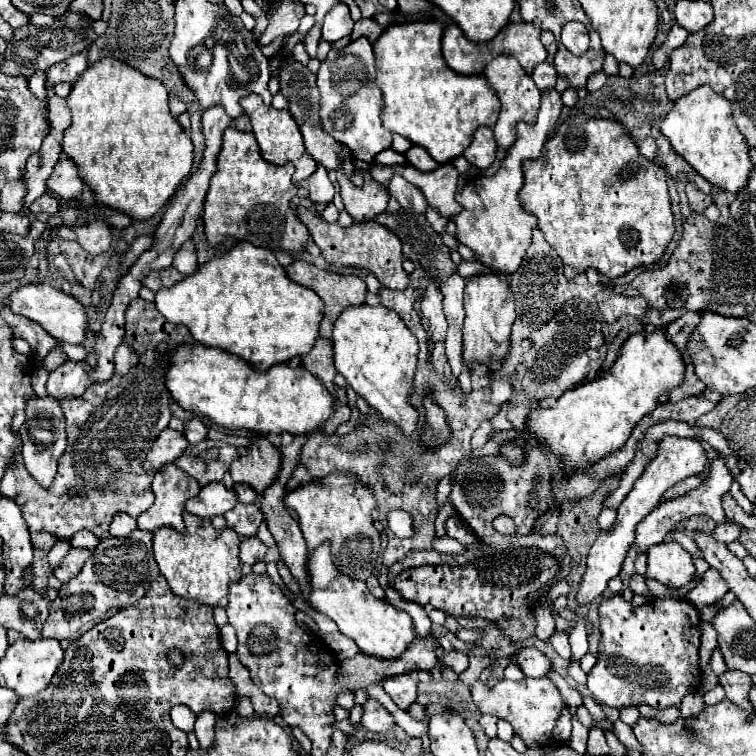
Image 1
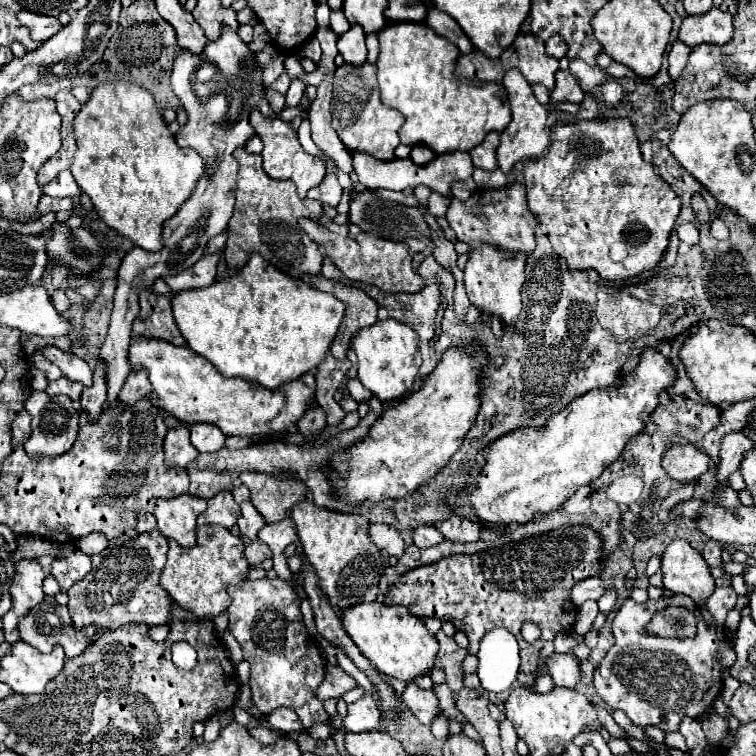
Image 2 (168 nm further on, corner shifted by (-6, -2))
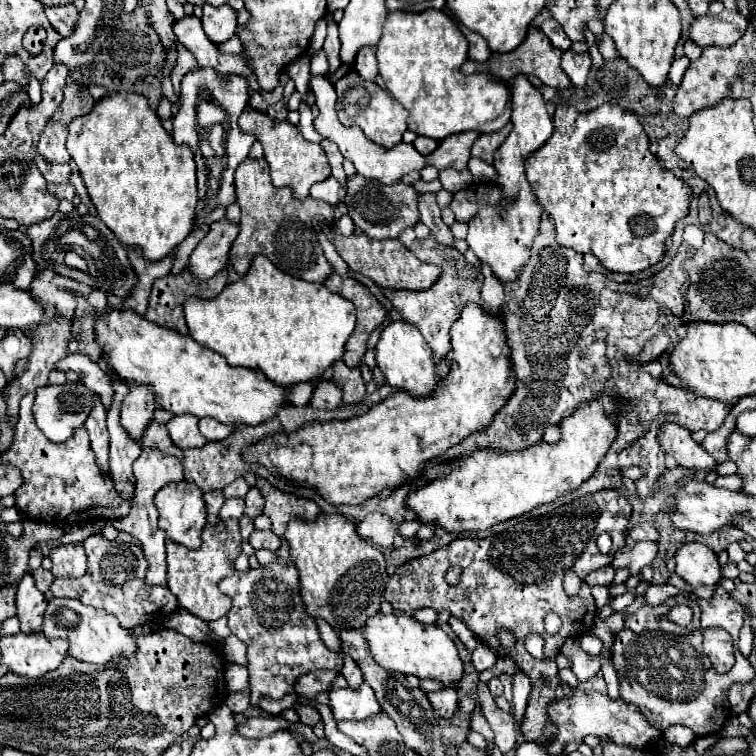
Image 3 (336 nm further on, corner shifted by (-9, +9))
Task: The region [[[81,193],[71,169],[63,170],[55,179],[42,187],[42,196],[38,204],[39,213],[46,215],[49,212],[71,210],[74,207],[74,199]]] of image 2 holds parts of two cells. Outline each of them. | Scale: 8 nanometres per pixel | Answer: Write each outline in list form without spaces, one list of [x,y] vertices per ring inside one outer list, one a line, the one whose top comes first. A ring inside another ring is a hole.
[[[71,169],[61,171],[55,179],[42,187],[42,195],[49,195],[52,198],[69,197],[75,199],[81,193],[81,188],[71,174]]]
[[[42,195],[39,199],[38,210],[41,215],[46,215],[49,212],[59,212],[71,210],[74,207],[74,199],[66,198],[52,198],[49,195]]]

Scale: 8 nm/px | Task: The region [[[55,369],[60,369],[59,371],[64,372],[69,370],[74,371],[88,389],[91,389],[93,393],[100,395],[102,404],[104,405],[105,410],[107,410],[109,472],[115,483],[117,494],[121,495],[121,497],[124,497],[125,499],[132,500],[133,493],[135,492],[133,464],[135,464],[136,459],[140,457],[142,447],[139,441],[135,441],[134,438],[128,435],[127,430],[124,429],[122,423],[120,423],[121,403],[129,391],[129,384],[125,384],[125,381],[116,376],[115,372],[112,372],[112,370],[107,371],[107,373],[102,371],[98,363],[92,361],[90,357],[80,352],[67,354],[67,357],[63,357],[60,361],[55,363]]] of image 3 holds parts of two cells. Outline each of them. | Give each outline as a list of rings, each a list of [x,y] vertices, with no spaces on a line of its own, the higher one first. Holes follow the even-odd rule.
[[[76,352],[67,354],[67,357],[63,357],[56,362],[55,369],[64,372],[74,371],[88,389],[100,395],[105,410],[108,410],[109,405],[112,404],[113,389],[109,381],[109,375],[100,369],[98,363],[92,361],[84,353]]]
[[[107,371],[113,389],[112,404],[107,410],[107,431],[109,434],[109,472],[116,486],[117,494],[132,500],[135,492],[133,464],[142,453],[139,441],[135,441],[120,423],[121,403],[129,391],[129,384]]]

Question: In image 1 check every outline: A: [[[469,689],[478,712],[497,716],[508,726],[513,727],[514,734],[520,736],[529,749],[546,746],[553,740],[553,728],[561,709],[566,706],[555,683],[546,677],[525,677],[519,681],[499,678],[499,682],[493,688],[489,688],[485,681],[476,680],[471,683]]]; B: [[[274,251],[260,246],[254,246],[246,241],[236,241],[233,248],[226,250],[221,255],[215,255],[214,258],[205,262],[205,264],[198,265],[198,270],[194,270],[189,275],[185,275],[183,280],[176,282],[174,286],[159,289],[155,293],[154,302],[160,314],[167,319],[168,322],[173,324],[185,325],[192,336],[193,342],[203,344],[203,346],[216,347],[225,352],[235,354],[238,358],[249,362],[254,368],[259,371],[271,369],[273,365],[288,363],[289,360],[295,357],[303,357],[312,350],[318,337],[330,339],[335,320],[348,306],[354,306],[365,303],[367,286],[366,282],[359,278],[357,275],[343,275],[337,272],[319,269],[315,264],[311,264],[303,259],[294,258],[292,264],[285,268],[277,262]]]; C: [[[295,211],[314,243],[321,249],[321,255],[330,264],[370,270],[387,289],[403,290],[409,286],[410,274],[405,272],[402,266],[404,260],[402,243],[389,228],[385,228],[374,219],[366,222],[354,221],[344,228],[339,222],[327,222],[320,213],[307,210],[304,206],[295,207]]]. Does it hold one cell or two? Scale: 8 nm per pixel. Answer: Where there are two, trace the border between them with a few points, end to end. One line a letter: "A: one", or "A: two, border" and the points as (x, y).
A: one
B: two, border (284, 268), (291, 279), (310, 287), (322, 301), (320, 336)
C: one

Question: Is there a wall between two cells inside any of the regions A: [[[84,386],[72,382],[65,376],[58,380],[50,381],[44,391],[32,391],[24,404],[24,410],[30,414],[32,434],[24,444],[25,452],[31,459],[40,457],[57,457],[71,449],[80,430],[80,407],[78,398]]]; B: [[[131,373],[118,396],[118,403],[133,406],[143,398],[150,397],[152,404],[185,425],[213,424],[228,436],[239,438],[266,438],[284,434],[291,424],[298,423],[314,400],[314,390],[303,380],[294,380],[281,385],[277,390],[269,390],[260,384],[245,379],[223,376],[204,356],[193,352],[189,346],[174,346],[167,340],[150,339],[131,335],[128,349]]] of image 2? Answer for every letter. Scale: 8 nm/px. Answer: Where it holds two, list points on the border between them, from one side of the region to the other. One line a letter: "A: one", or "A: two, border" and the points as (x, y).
A: two, border (43, 391), (51, 396), (65, 394), (76, 402)
B: two, border (131, 371), (144, 370), (147, 373), (151, 386), (150, 396)

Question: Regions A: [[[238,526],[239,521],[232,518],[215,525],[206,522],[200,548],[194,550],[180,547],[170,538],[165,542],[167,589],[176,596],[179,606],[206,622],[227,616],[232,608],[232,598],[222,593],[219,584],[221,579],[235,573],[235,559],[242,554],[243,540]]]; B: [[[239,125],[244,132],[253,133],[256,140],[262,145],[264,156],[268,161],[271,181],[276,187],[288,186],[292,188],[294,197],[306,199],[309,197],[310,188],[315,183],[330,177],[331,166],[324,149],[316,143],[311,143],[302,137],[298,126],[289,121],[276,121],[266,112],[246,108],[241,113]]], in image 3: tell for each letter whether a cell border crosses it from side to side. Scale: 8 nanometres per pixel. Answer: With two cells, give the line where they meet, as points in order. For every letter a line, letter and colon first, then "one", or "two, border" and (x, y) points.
A: one
B: one

